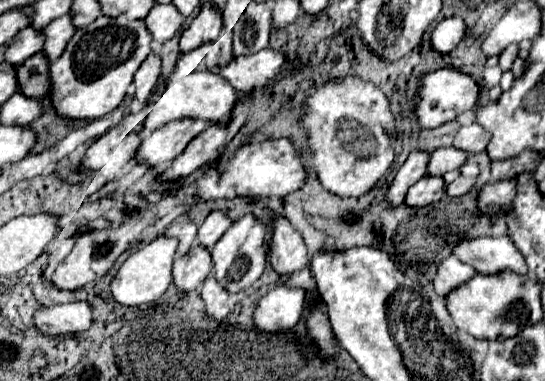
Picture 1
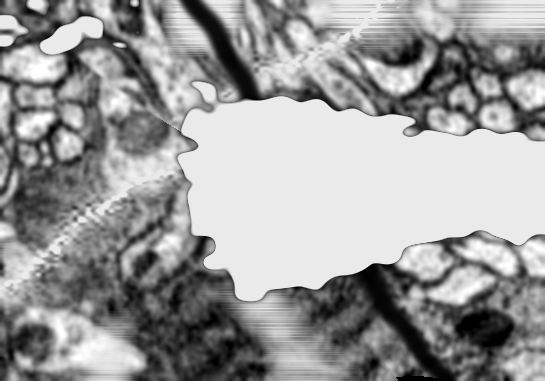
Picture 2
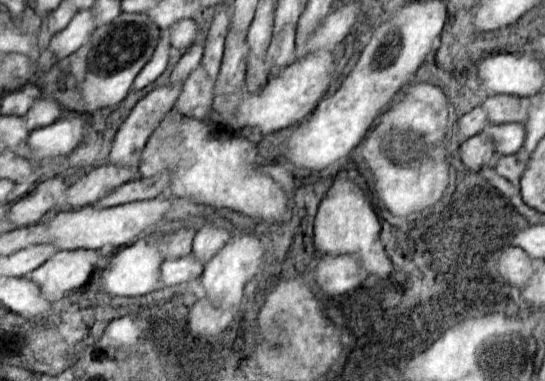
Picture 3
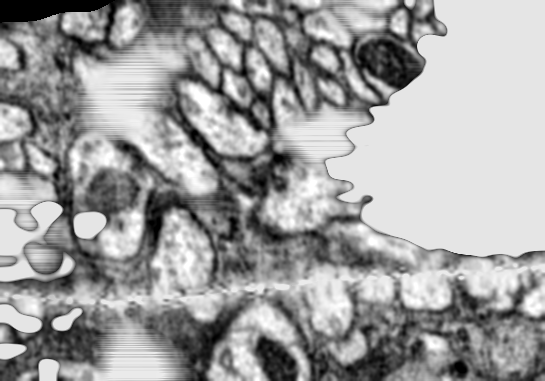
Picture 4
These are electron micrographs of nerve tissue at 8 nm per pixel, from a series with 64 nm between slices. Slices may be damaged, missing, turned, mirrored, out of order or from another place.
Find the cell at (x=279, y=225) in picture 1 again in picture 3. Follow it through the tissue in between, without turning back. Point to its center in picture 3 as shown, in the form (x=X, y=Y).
(x=209, y=165)

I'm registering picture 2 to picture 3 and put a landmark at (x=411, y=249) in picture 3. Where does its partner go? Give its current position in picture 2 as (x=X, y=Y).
(x=132, y=228)

